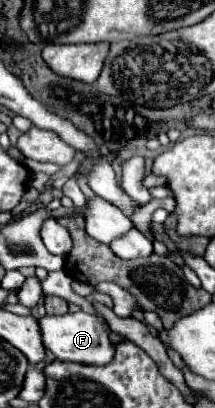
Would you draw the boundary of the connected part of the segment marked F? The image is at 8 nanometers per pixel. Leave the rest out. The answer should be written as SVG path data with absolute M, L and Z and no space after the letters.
M80 310L74 314L68 312L62 316L44 316L38 320L38 326L44 348L50 350L58 360L102 366L114 358L114 346L108 340L108 324L100 314L86 314Z

